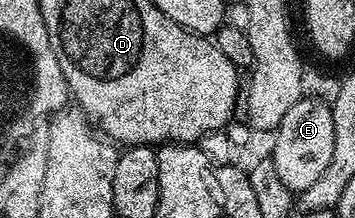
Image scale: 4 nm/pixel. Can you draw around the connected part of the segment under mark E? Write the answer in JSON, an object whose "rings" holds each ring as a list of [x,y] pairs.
{"rings":[[[303,96],[289,108],[275,130],[271,158],[279,180],[292,193],[300,193],[317,183],[332,161],[333,115],[331,105],[323,100]]]}

